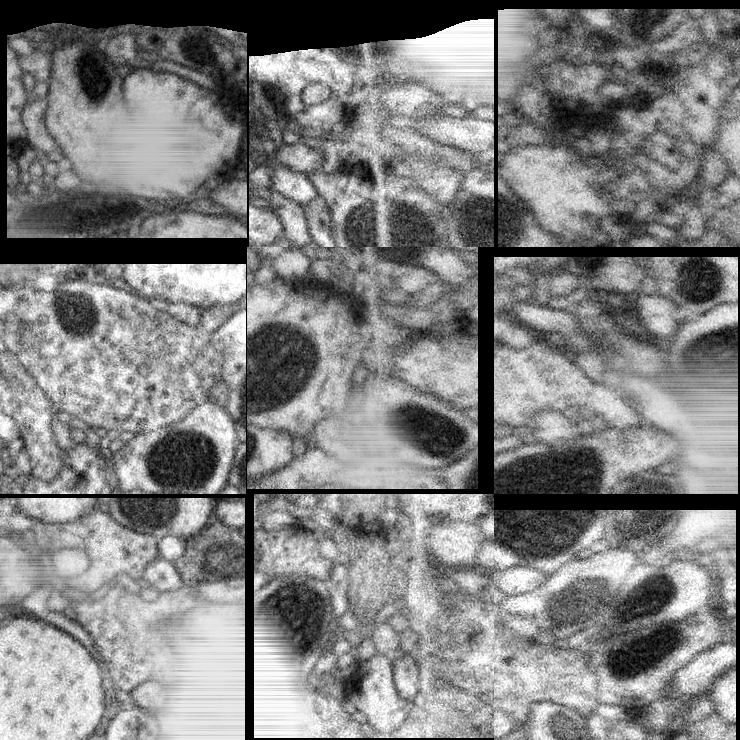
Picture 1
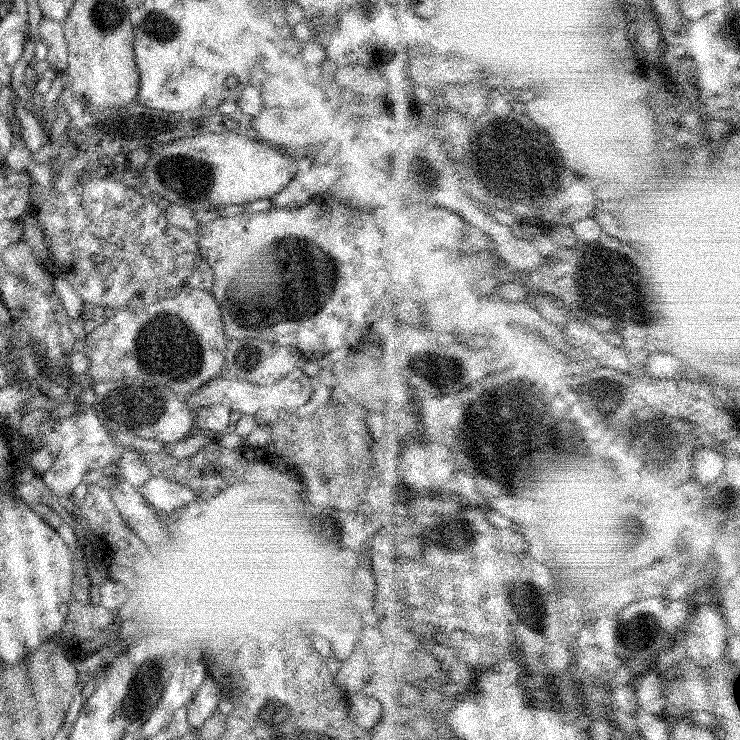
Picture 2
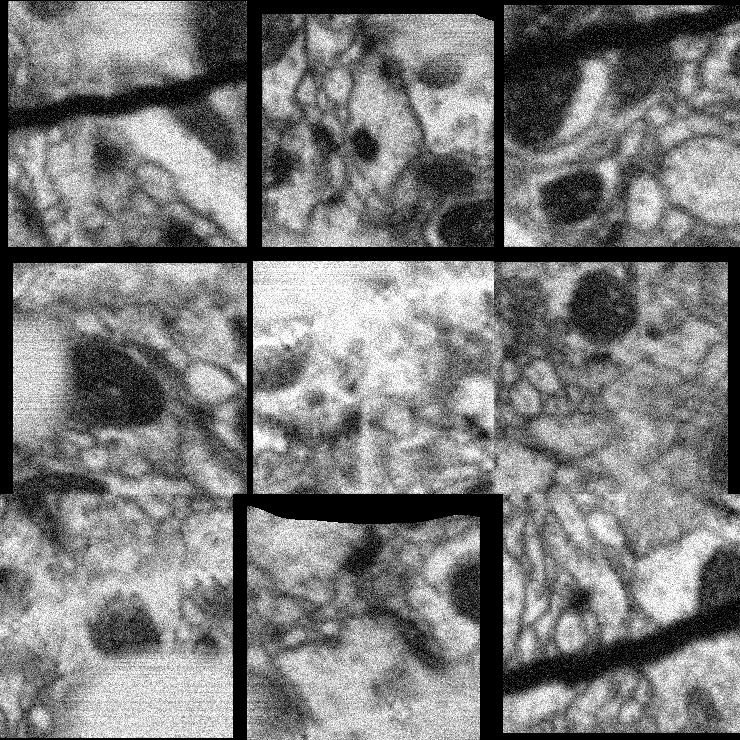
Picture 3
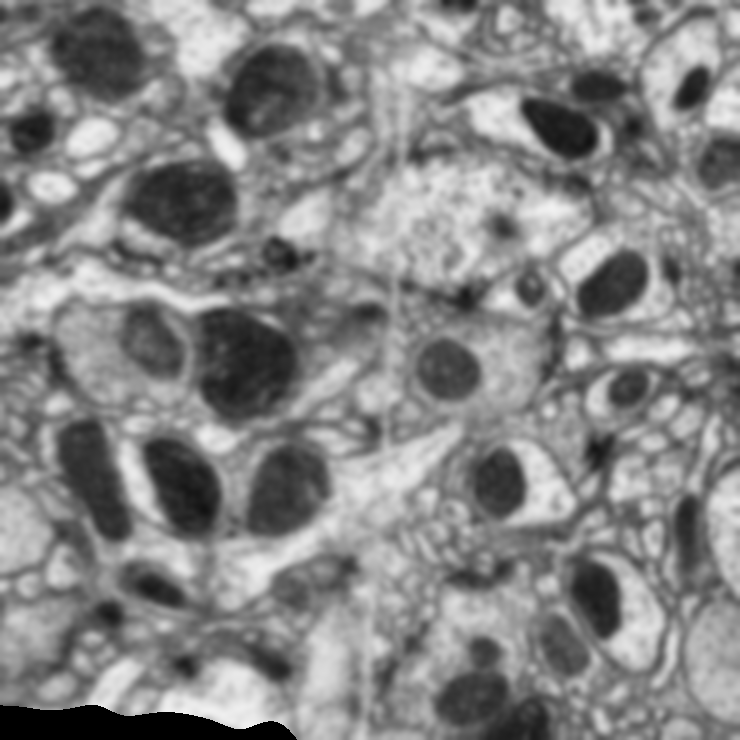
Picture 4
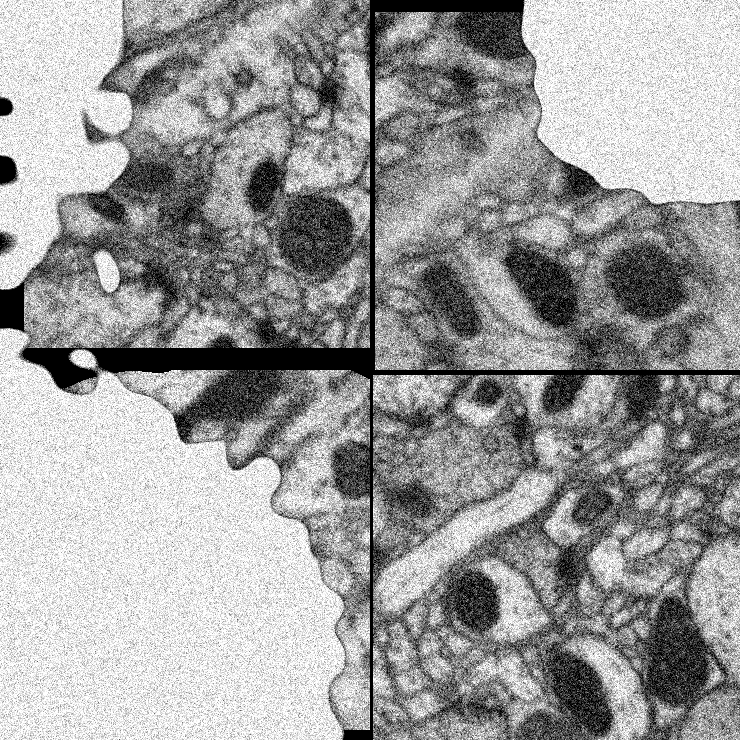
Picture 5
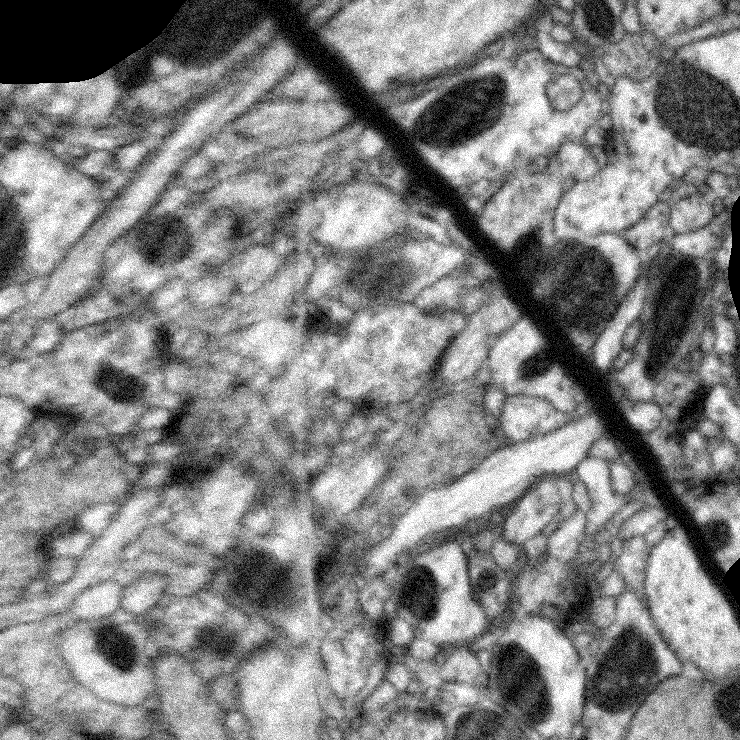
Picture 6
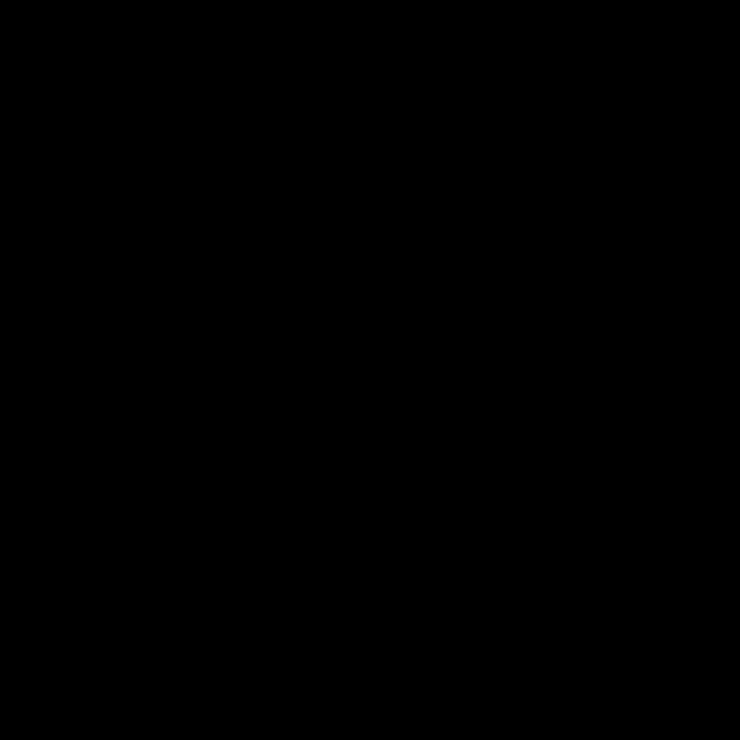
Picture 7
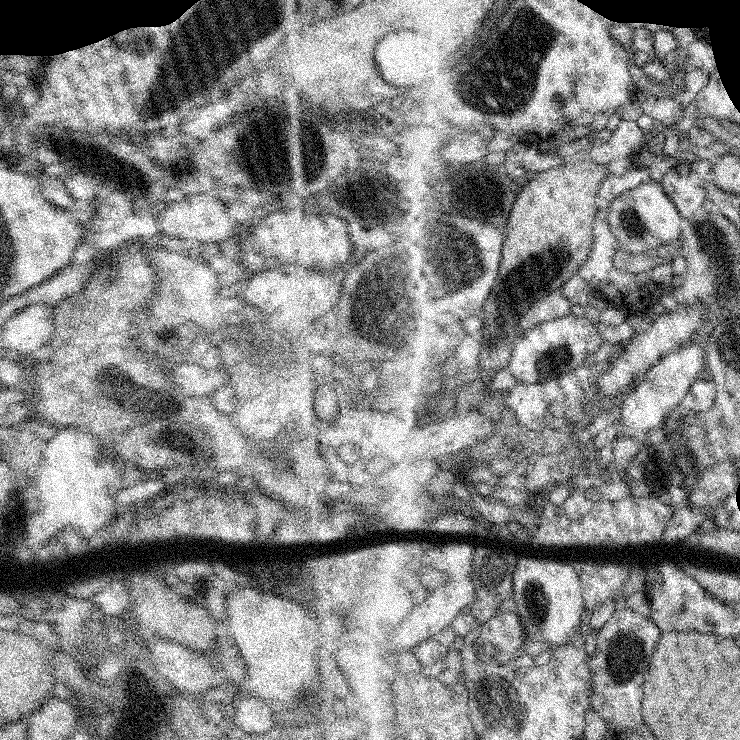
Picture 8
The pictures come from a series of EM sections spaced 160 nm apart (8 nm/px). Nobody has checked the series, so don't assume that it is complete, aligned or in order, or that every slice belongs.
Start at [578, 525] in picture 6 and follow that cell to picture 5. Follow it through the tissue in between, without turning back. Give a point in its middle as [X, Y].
[605, 560]

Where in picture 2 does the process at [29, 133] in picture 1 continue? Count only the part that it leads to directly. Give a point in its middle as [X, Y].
[50, 32]

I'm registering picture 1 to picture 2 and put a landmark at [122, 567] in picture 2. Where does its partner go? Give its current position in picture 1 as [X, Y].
[149, 665]

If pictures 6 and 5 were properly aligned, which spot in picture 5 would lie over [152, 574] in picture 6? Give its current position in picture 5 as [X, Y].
[580, 213]

